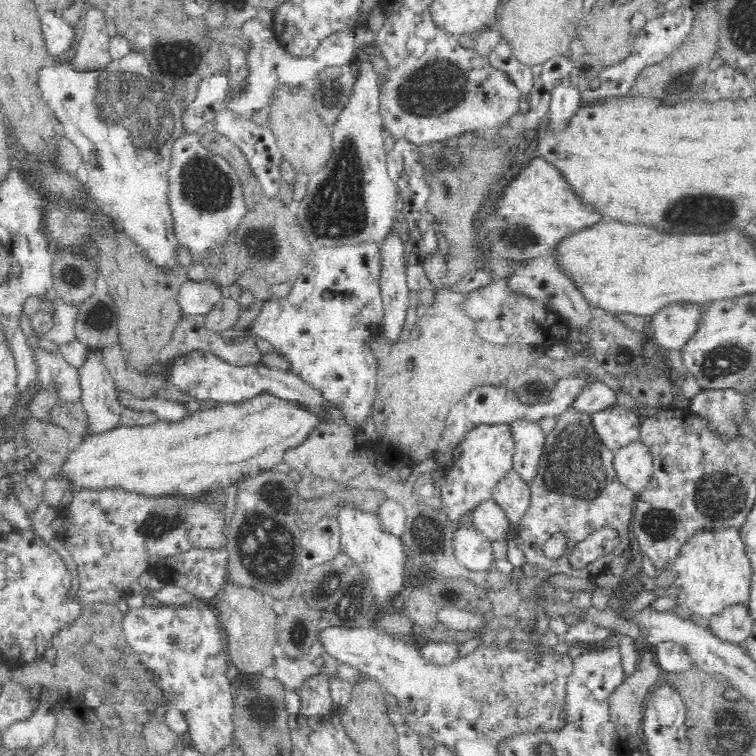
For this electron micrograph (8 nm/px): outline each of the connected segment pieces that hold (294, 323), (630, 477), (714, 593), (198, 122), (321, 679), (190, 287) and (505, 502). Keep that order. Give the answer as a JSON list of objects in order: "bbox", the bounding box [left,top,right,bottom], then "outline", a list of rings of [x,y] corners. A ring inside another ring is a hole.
[{"bbox":[250,243,385,429],"outline":[[[365,243],[336,248],[316,247],[309,254],[301,268],[292,289],[286,298],[271,298],[265,302],[260,315],[250,326],[253,337],[260,336],[278,354],[288,360],[288,372],[296,374],[304,382],[322,393],[324,398],[335,402],[348,417],[352,428],[360,429],[360,424],[370,414],[377,396],[376,376],[378,358],[370,342],[382,333],[385,311],[379,290],[380,263],[378,244]]]},{"bbox":[614,440,654,500],"outline":[[[639,440],[614,453],[616,474],[628,492],[634,493],[636,500],[654,474],[654,457],[651,449]]]},{"bbox":[671,528,751,621],"outline":[[[723,528],[715,533],[704,530],[695,534],[690,541],[680,549],[676,562],[672,564],[671,572],[675,574],[674,584],[677,586],[679,604],[690,608],[699,621],[704,621],[712,615],[720,614],[726,607],[746,603],[751,589],[751,564],[745,551],[745,544],[740,531],[733,528]]]},{"bbox":[182,72,229,134],"outline":[[[227,72],[206,77],[199,82],[197,95],[193,102],[182,109],[182,134],[204,131],[203,127],[211,121],[219,110],[224,108],[223,100],[229,90],[229,75]]]},{"bbox":[300,674,336,717],"outline":[[[320,674],[309,679],[300,691],[300,711],[306,717],[329,714],[336,707],[330,696],[330,679]]]},{"bbox":[175,279,222,317],"outline":[[[206,279],[200,282],[188,281],[179,291],[175,304],[179,306],[182,317],[208,317],[222,296],[220,287]]]},{"bbox":[493,469,531,524],"outline":[[[510,469],[493,489],[493,499],[506,511],[510,524],[518,524],[531,505],[528,481],[520,477],[516,469]]]}]

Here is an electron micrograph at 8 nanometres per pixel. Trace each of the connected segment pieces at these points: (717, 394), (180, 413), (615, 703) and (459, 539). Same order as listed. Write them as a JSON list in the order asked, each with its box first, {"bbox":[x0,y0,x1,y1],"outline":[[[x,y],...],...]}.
[{"bbox":[688,388,745,437],"outline":[[[731,388],[726,390],[700,389],[696,396],[689,399],[688,408],[691,408],[694,413],[702,415],[708,421],[708,426],[712,428],[714,433],[718,429],[720,433],[728,433],[728,437],[738,435],[738,424],[744,420],[743,414],[745,412],[741,394]]]},{"bbox":[117,390,190,422],"outline":[[[122,390],[117,391],[117,401],[123,408],[136,410],[136,412],[151,412],[158,417],[158,420],[167,420],[168,422],[178,422],[184,418],[190,418],[190,410],[184,403],[160,398],[158,394],[150,397],[132,396],[130,392]]]},{"bbox":[610,646,661,740],"outline":[[[648,646],[644,653],[640,653],[637,669],[633,675],[625,678],[610,695],[610,722],[614,724],[620,740],[628,735],[636,736],[638,725],[643,721],[643,716],[640,714],[642,703],[646,701],[646,695],[661,672],[654,658],[652,646]]]},{"bbox":[452,517,494,571],"outline":[[[469,517],[462,518],[458,521],[458,528],[453,530],[452,546],[454,546],[454,554],[456,555],[459,564],[464,565],[467,569],[472,571],[488,571],[494,567],[494,554],[492,549],[492,540],[485,537],[478,529],[476,525],[472,523]]]}]

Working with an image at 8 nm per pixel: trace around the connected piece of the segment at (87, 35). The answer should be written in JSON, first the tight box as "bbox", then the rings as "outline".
{"bbox":[67,7,113,72],"outline":[[[87,7],[80,21],[79,36],[67,56],[76,72],[104,70],[113,61],[108,51],[108,26],[102,11]]]}

